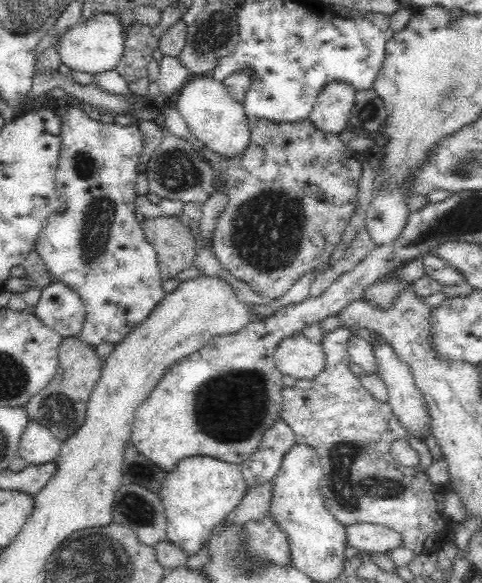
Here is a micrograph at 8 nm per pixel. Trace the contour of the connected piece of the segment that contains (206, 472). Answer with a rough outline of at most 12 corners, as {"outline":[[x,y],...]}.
{"outline":[[191,454],[157,494],[190,556],[245,496],[240,465]]}

